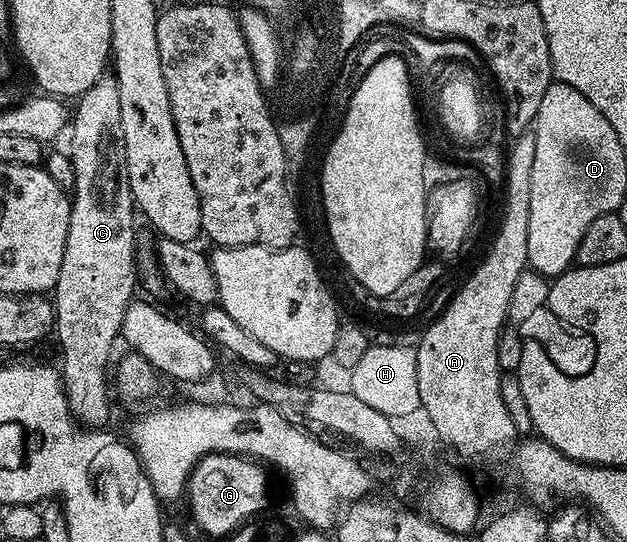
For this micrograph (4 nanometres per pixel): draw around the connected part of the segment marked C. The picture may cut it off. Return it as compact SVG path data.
M107 72L92 84L77 99L76 105L72 110L72 125L69 127L70 147L68 153L71 158L72 166L75 168L75 188L72 193L70 203L70 223L68 224L68 236L64 244L64 256L60 264L60 276L56 280L52 291L52 301L54 304L54 325L56 327L56 338L62 345L62 366L60 365L60 377L66 391L66 399L70 405L70 413L74 415L76 422L87 429L103 429L109 425L110 418L110 398L106 395L106 380L108 384L108 374L106 378L106 365L110 362L110 353L114 350L114 341L119 341L122 332L122 321L126 315L126 310L130 307L134 294L134 282L136 286L136 245L134 246L134 218L136 219L136 207L134 198L130 195L130 185L126 175L126 157L124 156L124 140L122 139L122 129L120 128L120 88L116 84L113 73Z

